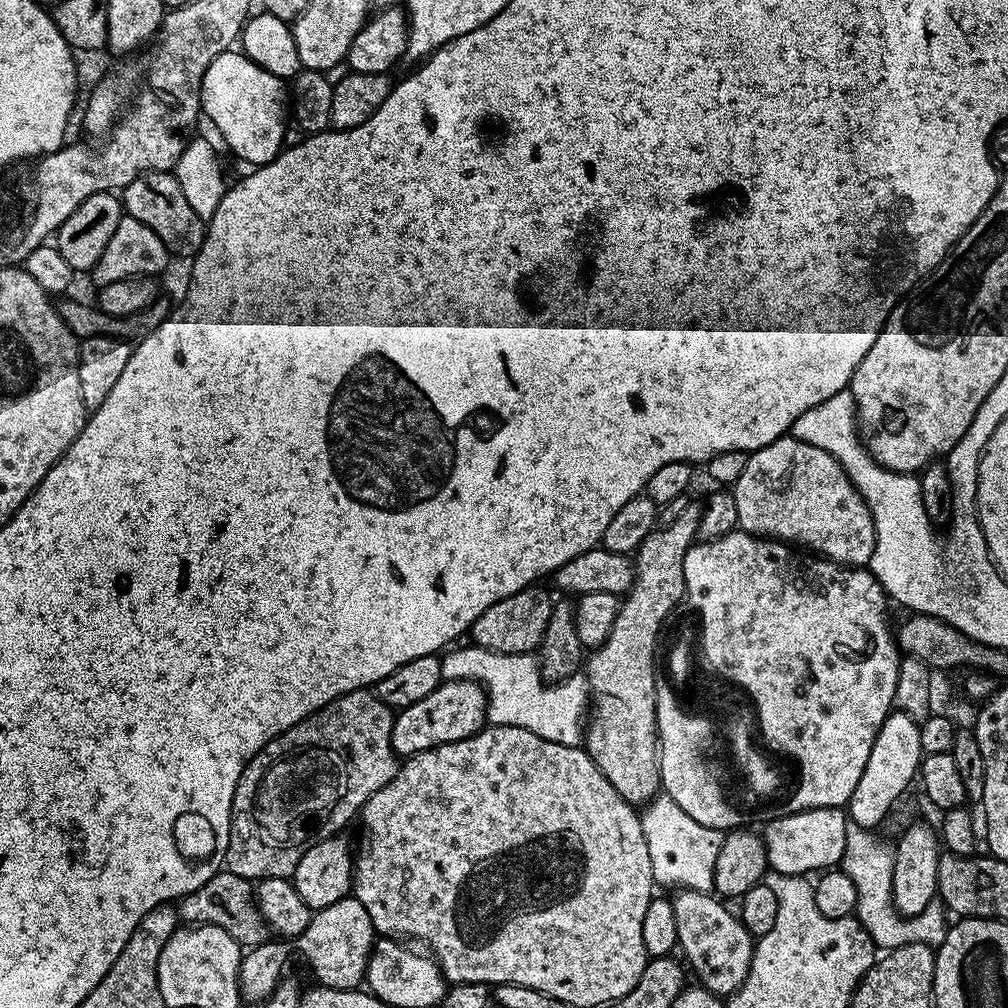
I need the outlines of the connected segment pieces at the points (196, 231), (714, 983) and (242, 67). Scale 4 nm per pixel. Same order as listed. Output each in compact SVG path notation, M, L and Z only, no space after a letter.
M171 171L142 172L134 178L122 189L122 208L127 215L138 218L138 222L150 226L150 230L154 230L154 234L162 238L173 257L192 258L200 251L206 231L205 221L186 202L182 186L178 184Z
M681 888L675 895L671 897L671 902L674 906L674 922L678 925L676 943L679 951L684 951L683 959L687 967L696 971L700 979L697 981L706 991L721 998L731 996L743 986L752 965L754 938L740 921L739 915L724 905L727 903L723 899L689 888Z
M243 51L218 54L218 58L206 66L200 87L200 107L216 127L217 134L228 143L229 150L248 166L269 164L284 148L285 81L256 65Z

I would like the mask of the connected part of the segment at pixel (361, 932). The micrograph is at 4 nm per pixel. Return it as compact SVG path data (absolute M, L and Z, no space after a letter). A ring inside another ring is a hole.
M347 896L313 913L310 925L297 937L296 948L305 956L321 987L355 991L367 977L369 956L375 941L376 931L370 914L355 896Z

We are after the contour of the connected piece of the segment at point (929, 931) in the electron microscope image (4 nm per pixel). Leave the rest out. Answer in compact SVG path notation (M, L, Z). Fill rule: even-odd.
M853 822L847 826L847 840L840 863L841 871L847 874L857 891L855 918L868 932L875 946L882 950L891 950L910 942L922 942L933 948L939 947L945 938L948 922L945 922L945 911L941 905L932 903L922 914L903 917L892 905L893 884L893 849L873 838L869 829Z

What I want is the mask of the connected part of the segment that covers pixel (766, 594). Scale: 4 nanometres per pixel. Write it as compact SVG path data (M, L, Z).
M737 530L717 540L705 540L693 543L684 559L684 592L692 592L692 600L700 604L700 612L704 612L704 641L708 660L716 664L721 672L727 672L732 680L740 680L740 684L748 684L752 688L752 696L760 704L760 717L763 717L765 732L772 744L784 744L788 752L796 752L800 756L800 764L804 764L804 788L800 788L797 809L822 807L839 808L847 805L870 756L875 736L890 712L893 711L896 689L902 683L900 677L900 660L902 653L894 639L893 629L888 629L888 606L883 586L878 578L867 567L844 567L827 558L817 558L812 554L799 556L795 547L778 539L755 536Z

